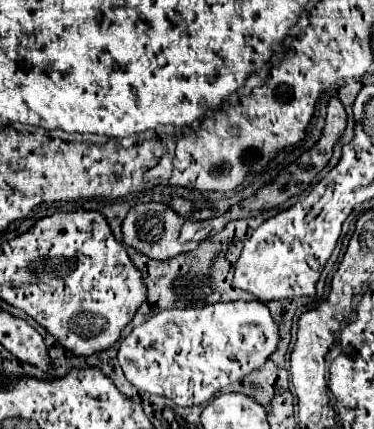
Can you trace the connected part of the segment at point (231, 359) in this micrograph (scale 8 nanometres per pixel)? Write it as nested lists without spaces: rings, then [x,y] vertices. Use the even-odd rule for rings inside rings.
[[[236,300],[236,302],[218,302],[208,304],[200,310],[164,310],[152,316],[142,326],[134,328],[120,344],[118,362],[124,368],[126,378],[140,390],[172,398],[180,406],[196,406],[210,400],[216,392],[230,386],[234,380],[248,376],[252,370],[260,368],[268,356],[278,346],[278,326],[270,316],[270,310],[264,302],[258,300]]]

